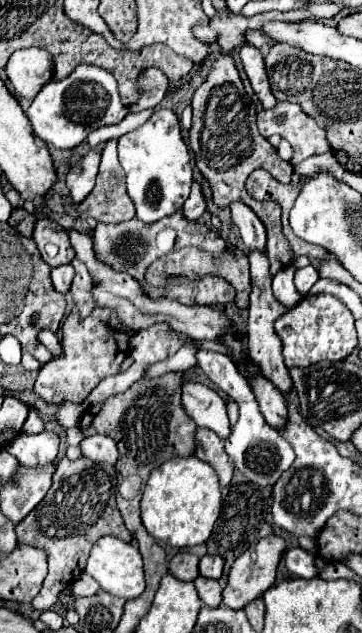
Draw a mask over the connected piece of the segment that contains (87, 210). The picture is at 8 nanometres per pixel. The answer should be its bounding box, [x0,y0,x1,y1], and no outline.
[79,138,135,222]

